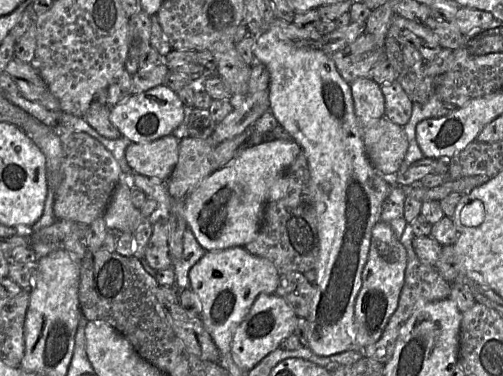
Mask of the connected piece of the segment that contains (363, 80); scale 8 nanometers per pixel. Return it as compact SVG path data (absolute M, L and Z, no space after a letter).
M361 77L350 83L355 115L365 129L385 115L385 99L381 86L371 77Z

